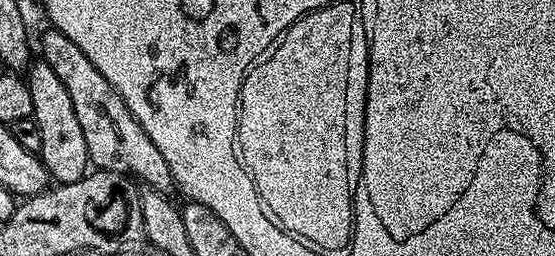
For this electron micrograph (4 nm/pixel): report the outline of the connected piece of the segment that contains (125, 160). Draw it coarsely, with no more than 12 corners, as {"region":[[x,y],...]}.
{"region":[[46,29],[41,62],[72,96],[88,157],[151,191],[175,186],[104,73]]}

